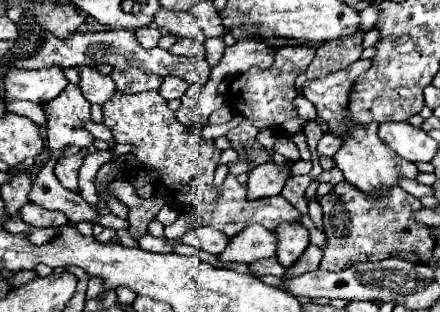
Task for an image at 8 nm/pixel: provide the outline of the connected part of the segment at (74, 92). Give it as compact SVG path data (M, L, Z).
M68 84L52 102L44 106L48 110L46 146L50 152L58 152L66 146L92 146L94 136L80 126L90 120L90 104L84 100L78 84Z

